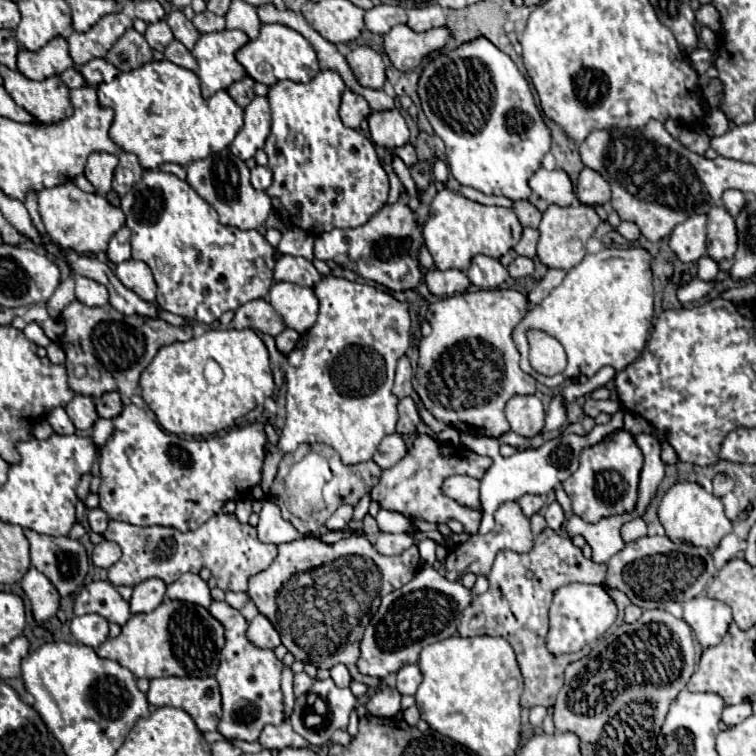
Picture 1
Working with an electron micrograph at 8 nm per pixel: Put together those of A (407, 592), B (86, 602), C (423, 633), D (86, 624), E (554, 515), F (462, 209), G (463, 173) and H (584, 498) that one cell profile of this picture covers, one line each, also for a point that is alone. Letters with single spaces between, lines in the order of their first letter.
A C
B
D
E
F
G
H

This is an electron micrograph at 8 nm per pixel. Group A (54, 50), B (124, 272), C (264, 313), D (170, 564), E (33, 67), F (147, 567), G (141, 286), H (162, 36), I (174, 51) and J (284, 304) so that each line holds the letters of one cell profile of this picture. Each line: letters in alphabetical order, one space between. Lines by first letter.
A E
B G
C
D F
H
I
J

